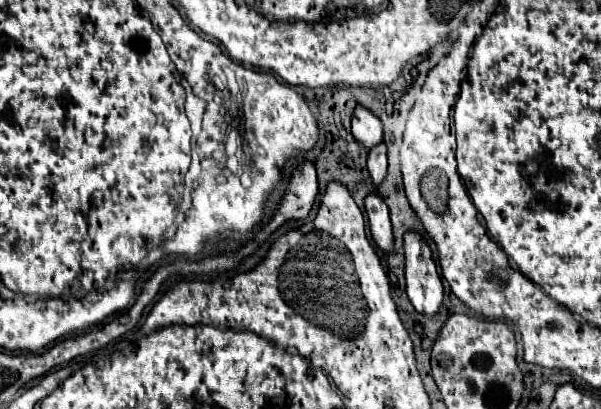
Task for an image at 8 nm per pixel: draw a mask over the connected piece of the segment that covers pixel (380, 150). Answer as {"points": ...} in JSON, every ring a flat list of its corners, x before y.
{"points":[[378,144,374,148,370,148,368,152,368,172,372,176,372,182,378,186,384,176,386,176,386,168,388,168,388,162,386,162,386,144]]}

